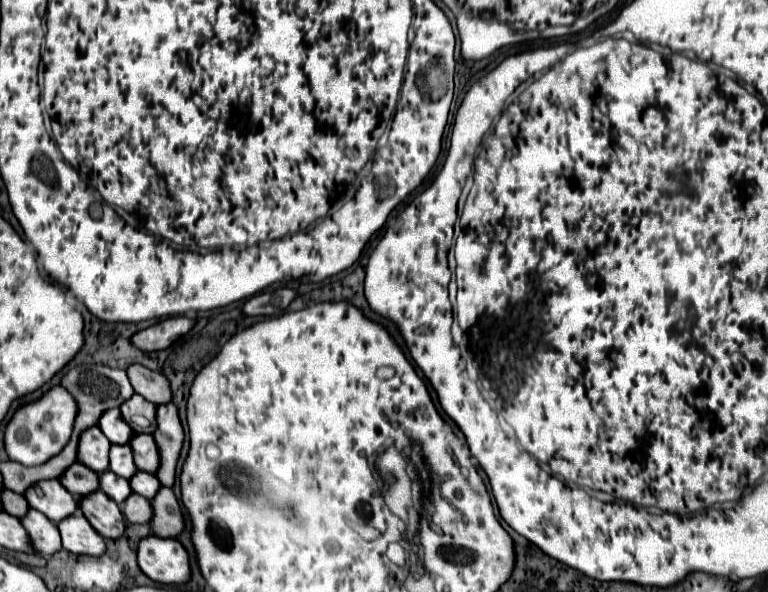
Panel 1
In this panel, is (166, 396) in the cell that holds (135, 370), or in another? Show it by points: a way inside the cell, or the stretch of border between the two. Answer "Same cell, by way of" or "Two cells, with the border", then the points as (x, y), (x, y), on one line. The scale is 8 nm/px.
Same cell, by way of (149, 382)

